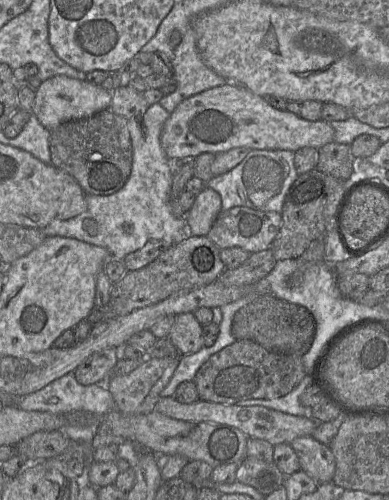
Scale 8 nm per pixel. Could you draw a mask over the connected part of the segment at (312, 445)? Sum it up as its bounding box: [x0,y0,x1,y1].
[290,436,336,484]

